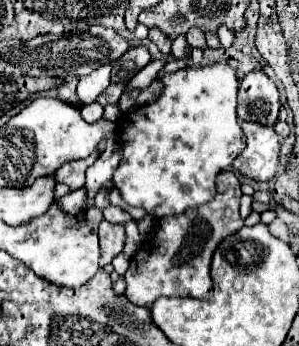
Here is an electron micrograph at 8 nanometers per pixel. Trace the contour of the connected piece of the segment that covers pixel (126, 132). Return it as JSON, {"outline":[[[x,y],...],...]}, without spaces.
{"outline":[[[216,61],[204,67],[178,69],[166,75],[166,89],[150,105],[140,105],[120,119],[122,161],[114,171],[114,183],[122,199],[134,207],[146,209],[152,217],[166,217],[184,213],[188,207],[210,201],[216,193],[216,175],[232,165],[242,153],[246,137],[236,119],[236,93],[240,79],[226,61]]]}

